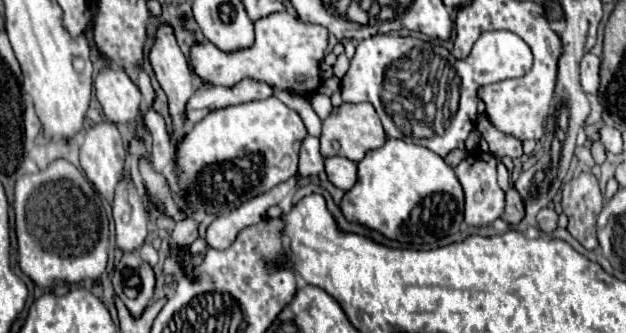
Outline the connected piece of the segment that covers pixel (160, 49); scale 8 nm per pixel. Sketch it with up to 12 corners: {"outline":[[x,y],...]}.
{"outline":[[170,24],[156,28],[148,60],[168,96],[176,142],[194,92],[188,60]]}

